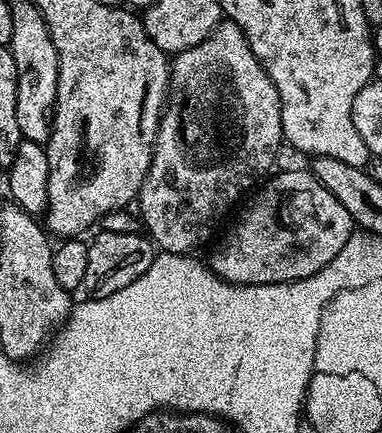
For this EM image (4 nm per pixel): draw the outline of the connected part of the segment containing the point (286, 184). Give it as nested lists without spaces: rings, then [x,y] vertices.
[[[279,171],[266,178],[254,199],[240,208],[241,216],[207,259],[213,272],[229,283],[267,285],[311,277],[326,267],[355,233],[351,213],[319,185],[312,173]]]

